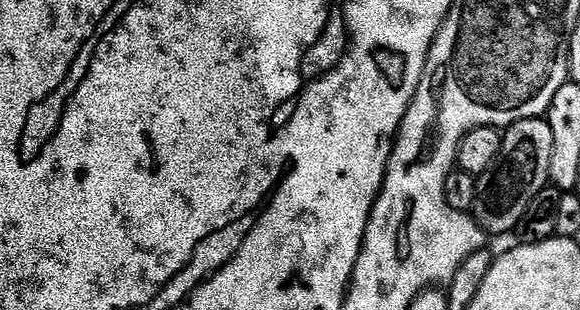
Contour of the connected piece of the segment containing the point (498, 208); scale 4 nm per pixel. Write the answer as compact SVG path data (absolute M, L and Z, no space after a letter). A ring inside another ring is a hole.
M544 117L519 120L504 131L495 164L477 178L475 204L471 211L486 235L516 231L519 220L523 220L523 212L527 212L527 204L550 185L552 147L551 124Z

